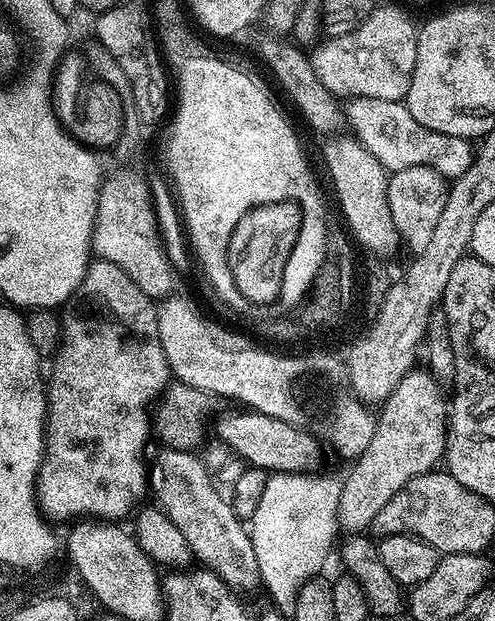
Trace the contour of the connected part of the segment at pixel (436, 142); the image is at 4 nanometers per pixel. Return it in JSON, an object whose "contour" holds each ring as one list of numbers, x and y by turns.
{"contour":[[356,96,345,105,344,111,357,140,375,155,376,162,380,162,387,173,408,170,412,166,428,166,444,177,456,178,472,166,476,148,471,141,420,126,403,101]]}

